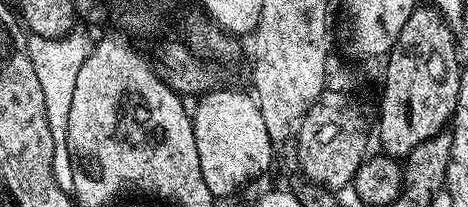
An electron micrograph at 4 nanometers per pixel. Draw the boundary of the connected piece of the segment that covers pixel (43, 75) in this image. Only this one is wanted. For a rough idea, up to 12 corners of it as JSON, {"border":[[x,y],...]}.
{"border":[[29,37],[54,136],[54,180],[74,188],[70,100],[90,41]]}

